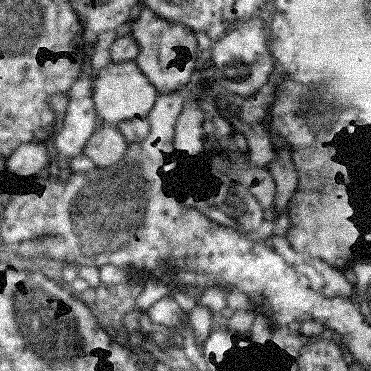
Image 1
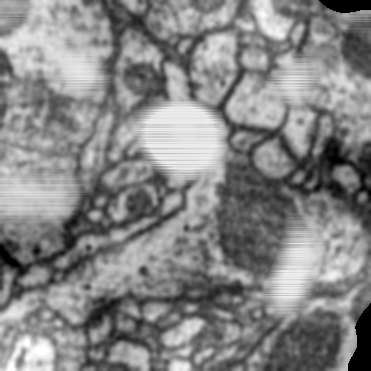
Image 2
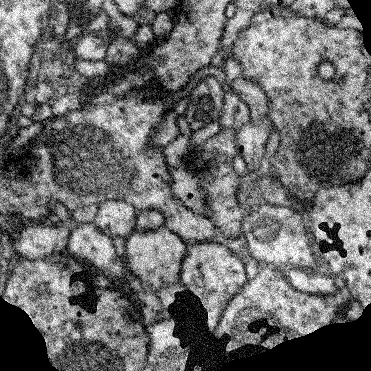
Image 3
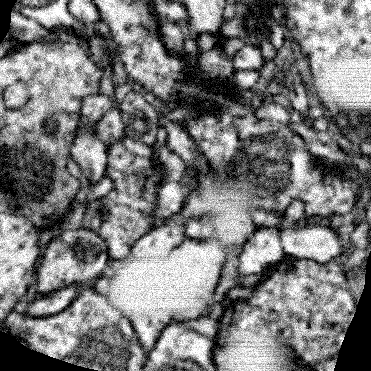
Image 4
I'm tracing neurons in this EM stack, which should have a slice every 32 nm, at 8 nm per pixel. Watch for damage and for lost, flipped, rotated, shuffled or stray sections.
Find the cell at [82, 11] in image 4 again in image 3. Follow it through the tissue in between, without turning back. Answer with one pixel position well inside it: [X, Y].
[246, 0]

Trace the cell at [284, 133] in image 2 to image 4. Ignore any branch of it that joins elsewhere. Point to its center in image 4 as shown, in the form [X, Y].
[264, 249]

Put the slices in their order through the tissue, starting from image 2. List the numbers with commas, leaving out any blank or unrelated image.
2, 1, 3, 4

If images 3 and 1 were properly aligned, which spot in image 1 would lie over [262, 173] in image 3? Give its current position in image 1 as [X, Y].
[258, 120]

